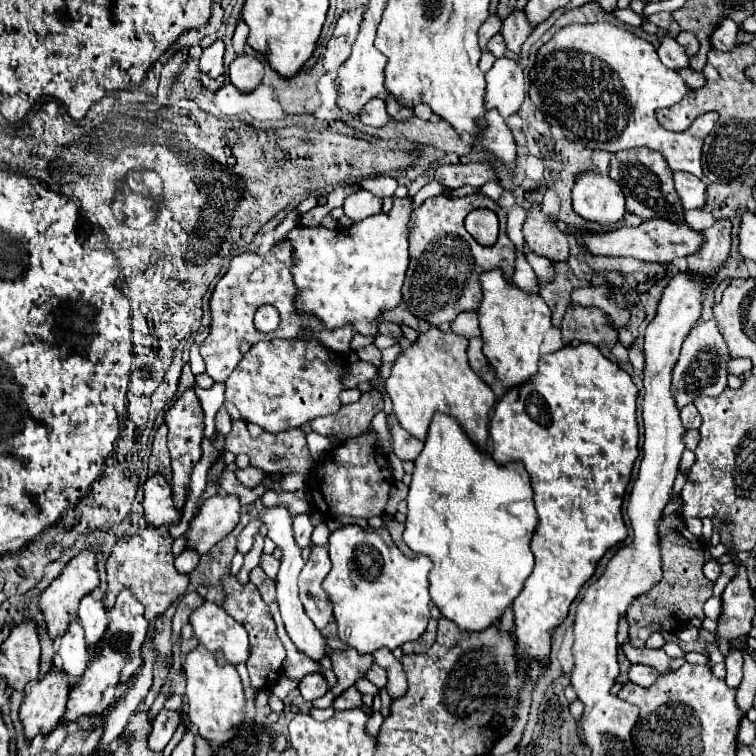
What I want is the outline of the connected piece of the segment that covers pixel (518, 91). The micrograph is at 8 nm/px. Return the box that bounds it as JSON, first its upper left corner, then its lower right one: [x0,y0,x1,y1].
[486,59,524,119]

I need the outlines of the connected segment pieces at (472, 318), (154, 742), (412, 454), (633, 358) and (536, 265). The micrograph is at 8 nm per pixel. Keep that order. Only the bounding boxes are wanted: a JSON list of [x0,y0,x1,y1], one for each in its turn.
[[452,311,480,339],[148,711,180,753],[392,423,424,461],[628,345,644,375],[526,253,554,281]]

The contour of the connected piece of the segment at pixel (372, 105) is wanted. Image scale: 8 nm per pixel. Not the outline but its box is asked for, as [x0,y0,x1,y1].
[360,97,388,127]

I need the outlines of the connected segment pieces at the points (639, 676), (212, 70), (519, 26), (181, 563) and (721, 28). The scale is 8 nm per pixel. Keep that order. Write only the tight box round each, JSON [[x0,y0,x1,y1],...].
[[628,665,658,687],[200,41,224,79],[500,9,532,53],[176,551,200,575],[710,19,738,51]]

